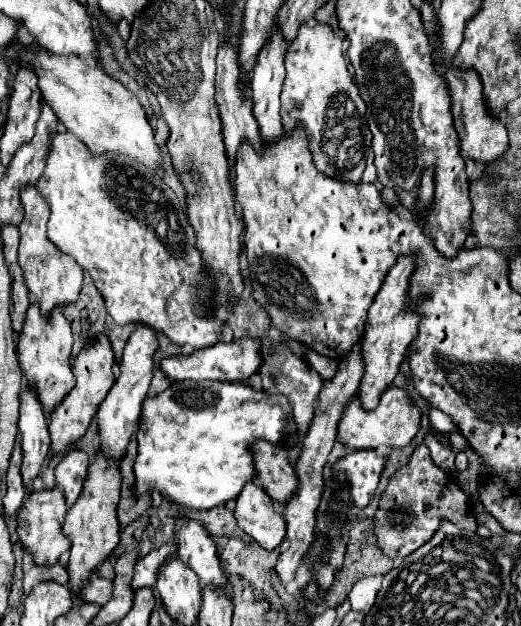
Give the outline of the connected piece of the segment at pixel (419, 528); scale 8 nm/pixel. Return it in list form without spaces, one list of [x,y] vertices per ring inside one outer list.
[[[420,444],[410,462],[394,474],[390,480],[388,488],[384,490],[380,498],[380,508],[376,512],[376,536],[378,536],[378,546],[390,556],[402,556],[406,558],[414,550],[418,550],[422,544],[426,544],[440,524],[448,520],[456,524],[462,530],[476,532],[476,518],[472,514],[468,496],[460,490],[456,480],[442,472],[430,458],[428,446]]]

